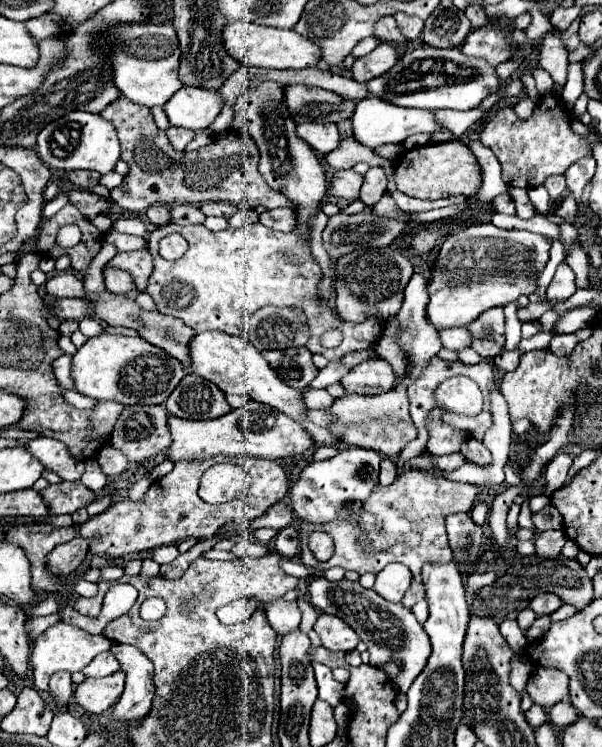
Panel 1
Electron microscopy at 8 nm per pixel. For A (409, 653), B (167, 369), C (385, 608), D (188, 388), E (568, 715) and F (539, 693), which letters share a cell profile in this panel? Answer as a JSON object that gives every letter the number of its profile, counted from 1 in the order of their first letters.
{"A":1,"B":2,"C":1,"D":3,"E":4,"F":5}

